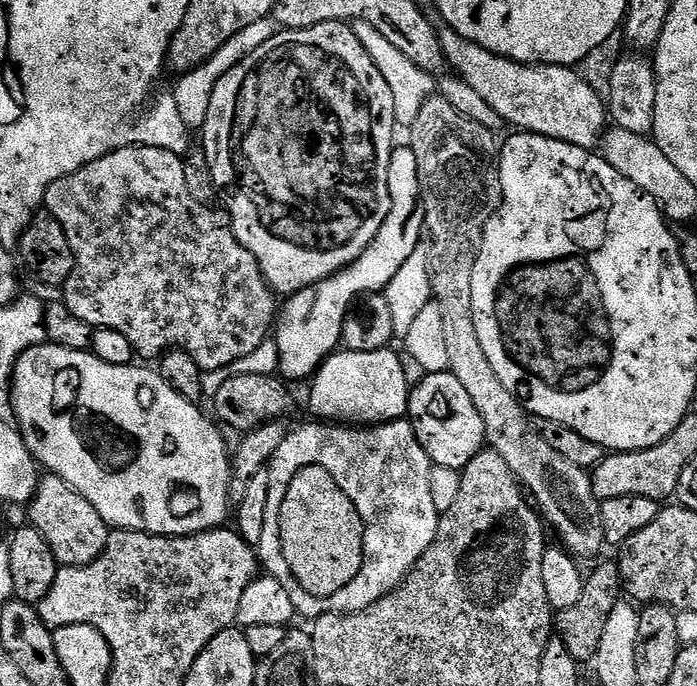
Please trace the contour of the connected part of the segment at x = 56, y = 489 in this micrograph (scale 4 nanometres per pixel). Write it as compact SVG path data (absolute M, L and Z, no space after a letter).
M44 474L39 477L36 495L27 509L31 527L37 528L46 538L46 546L54 550L54 558L57 565L65 568L84 568L104 553L104 547L108 545L110 525L66 482L62 482L57 476Z

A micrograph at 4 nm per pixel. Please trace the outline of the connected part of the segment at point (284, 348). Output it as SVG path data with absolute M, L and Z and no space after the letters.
M404 146L401 152L400 149L393 151L388 171L388 185L392 203L390 214L386 222L380 224L378 234L368 244L368 249L335 276L312 284L306 290L298 290L283 301L274 325L274 339L280 355L278 372L285 381L304 380L307 376L314 375L319 370L320 363L335 348L341 347L342 326L354 301L365 294L376 294L387 289L398 270L402 270L402 266L406 266L406 262L417 255L416 247L419 244L421 247L422 244L421 233L408 232L408 223L415 216L417 219L420 203L418 158L412 153L411 147Z

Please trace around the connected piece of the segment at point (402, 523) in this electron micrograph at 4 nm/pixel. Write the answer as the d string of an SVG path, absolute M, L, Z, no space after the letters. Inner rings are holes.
M407 418L392 420L375 426L329 426L324 422L312 422L285 439L270 463L268 501L266 502L266 526L262 526L262 538L258 545L258 560L263 571L273 576L290 594L297 613L303 616L323 617L332 607L340 614L361 612L379 600L382 590L394 591L401 579L426 554L440 529L440 512L434 506L431 478L434 473L432 459L422 450ZM308 470L322 470L338 488L360 520L362 554L360 566L350 580L344 582L346 592L337 594L334 601L322 596L300 594L290 582L284 562L280 560L276 538L276 510L284 496L290 496L294 482Z

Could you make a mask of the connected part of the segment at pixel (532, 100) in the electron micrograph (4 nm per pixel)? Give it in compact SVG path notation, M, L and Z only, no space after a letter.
M447 26L439 29L440 41L447 67L453 68L455 75L471 86L487 105L494 108L495 113L503 118L505 125L521 132L533 132L546 138L554 138L562 142L570 142L574 146L582 146L589 150L595 149L601 143L610 117L606 100L600 96L576 73L577 69L563 64L519 64L505 56L494 54L455 32Z

